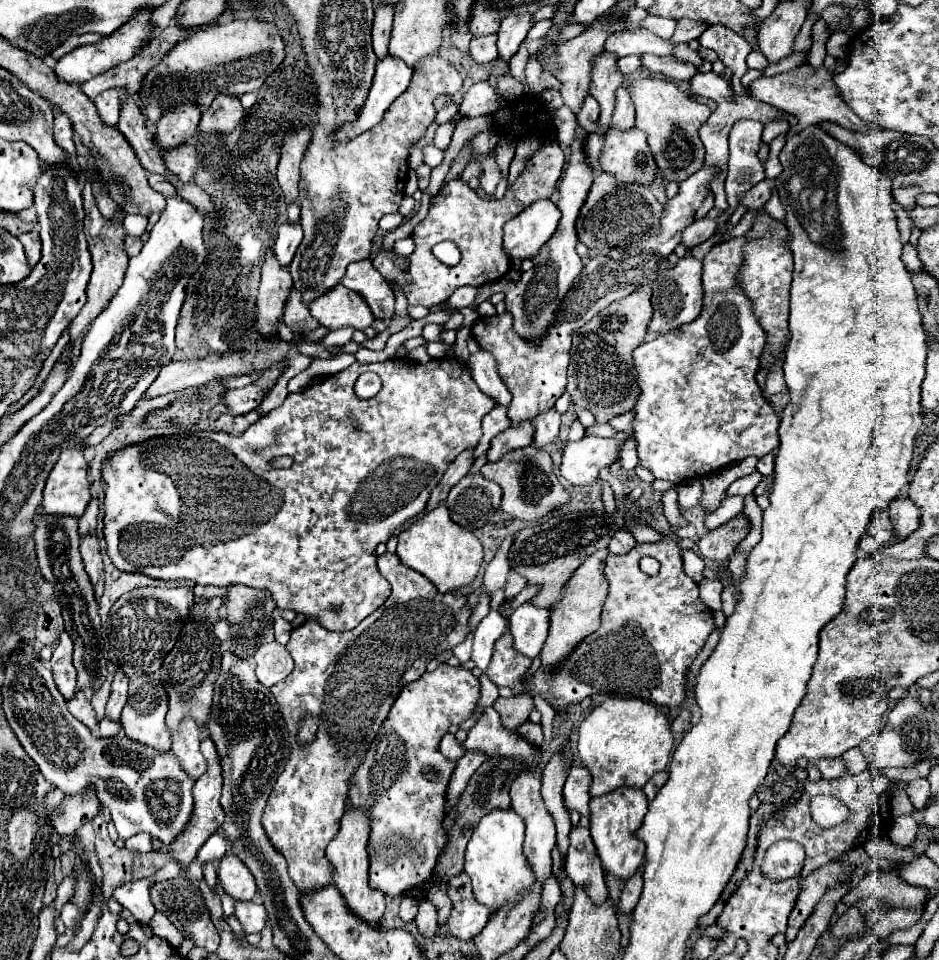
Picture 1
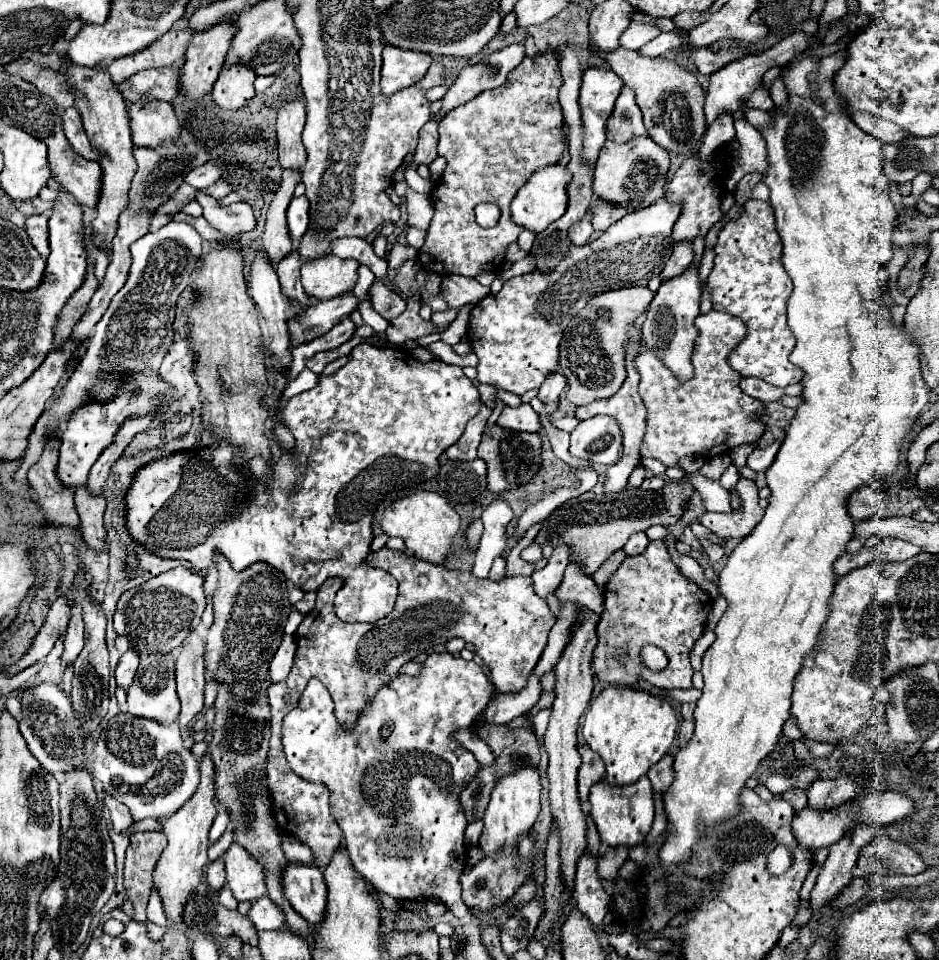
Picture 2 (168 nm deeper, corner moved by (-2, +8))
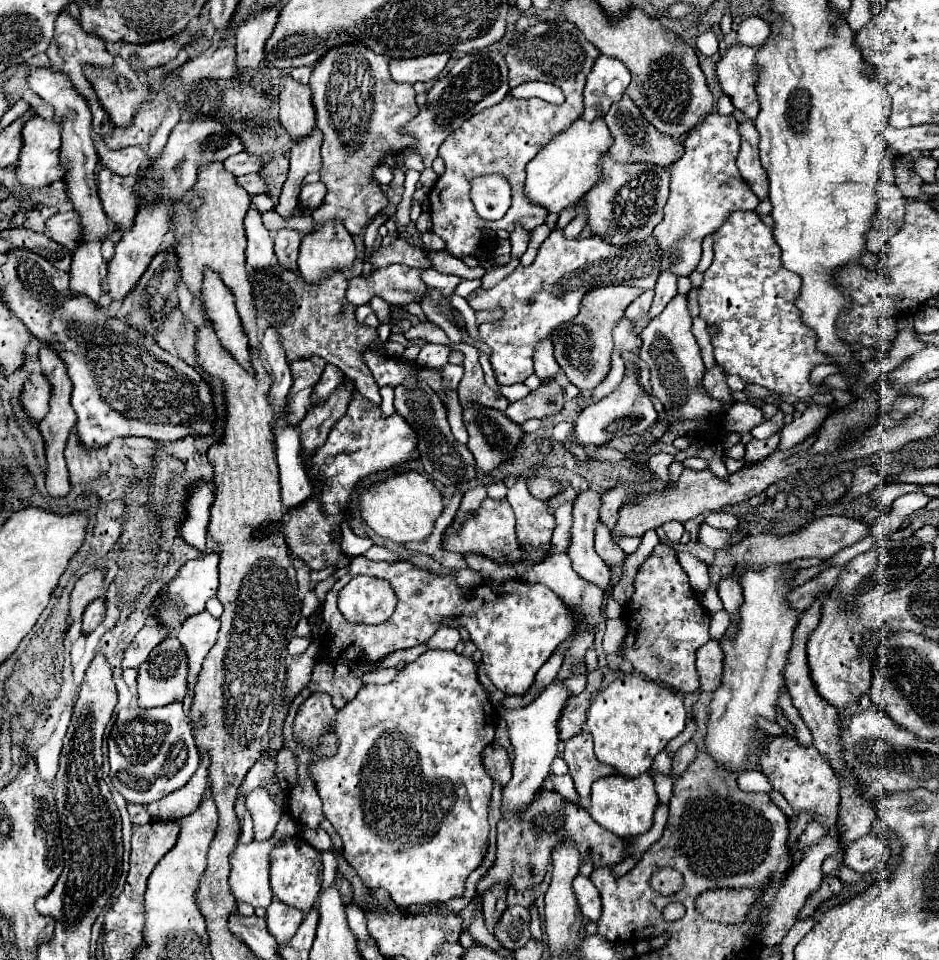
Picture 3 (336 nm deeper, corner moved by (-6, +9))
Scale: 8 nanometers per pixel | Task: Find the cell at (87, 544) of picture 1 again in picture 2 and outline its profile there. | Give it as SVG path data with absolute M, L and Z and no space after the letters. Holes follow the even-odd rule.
M78 486L76 490L76 510L82 522L82 536L90 550L104 552L108 548L106 544L106 530L102 524L102 516L106 510L106 500L102 494L92 496L86 486Z

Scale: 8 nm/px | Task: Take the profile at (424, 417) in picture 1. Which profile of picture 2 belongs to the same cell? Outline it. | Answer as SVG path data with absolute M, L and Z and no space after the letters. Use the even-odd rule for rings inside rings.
M358 344L350 352L350 360L338 372L334 372L332 376L320 376L316 388L306 390L306 392L290 398L288 404L286 404L286 408L280 408L280 412L274 414L274 424L280 424L282 422L284 426L288 426L290 434L296 438L296 446L294 446L292 452L286 450L282 444L278 444L280 456L276 460L268 462L266 458L256 456L256 458L244 462L242 456L240 456L240 448L234 448L234 446L230 446L230 444L224 442L218 448L182 450L182 452L172 452L168 456L162 456L158 460L152 460L152 462L144 464L134 474L132 484L126 490L126 496L124 496L124 504L126 504L126 530L128 530L128 534L140 546L144 546L148 552L156 554L158 558L186 560L196 570L210 568L210 564L216 564L216 554L222 554L222 556L228 558L228 562L232 564L232 568L238 570L238 572L246 570L250 564L266 562L266 564L274 566L276 570L280 570L286 576L286 580L290 580L302 592L314 592L314 590L318 590L328 578L344 578L344 584L342 584L342 588L337 592L334 599L334 612L336 612L336 616L342 622L376 622L376 620L388 616L392 612L392 608L394 608L396 580L388 572L378 570L378 568L370 568L366 564L366 558L370 554L370 544L374 540L374 534L372 534L374 512L386 500L386 496L390 492L412 490L414 484L418 488L420 484L436 478L438 476L438 468L440 468L438 460L440 460L442 452L446 448L450 448L452 444L458 442L458 438L462 436L468 420L474 418L480 408L482 408L482 404L480 404L478 388L464 376L464 372L462 372L460 366L450 366L450 364L444 364L440 360L420 362L420 360L416 360L404 348L376 348L372 344ZM216 454L238 454L238 456L236 458L230 456L230 458L218 460Z

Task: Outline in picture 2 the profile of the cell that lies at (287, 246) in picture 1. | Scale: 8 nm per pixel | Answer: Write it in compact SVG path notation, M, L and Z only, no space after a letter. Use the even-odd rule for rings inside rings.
M306 196L292 198L288 212L286 212L286 220L288 220L290 238L298 240L308 228L308 200L306 200Z

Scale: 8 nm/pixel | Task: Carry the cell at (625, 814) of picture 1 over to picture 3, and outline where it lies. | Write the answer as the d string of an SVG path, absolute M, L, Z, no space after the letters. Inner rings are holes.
M644 773L638 777L610 775L610 777L598 779L592 785L588 813L604 829L612 831L614 835L618 835L622 839L630 839L630 837L646 833L652 827L652 815L654 815L656 803L658 803L658 797L656 797L654 781L652 781L650 773Z

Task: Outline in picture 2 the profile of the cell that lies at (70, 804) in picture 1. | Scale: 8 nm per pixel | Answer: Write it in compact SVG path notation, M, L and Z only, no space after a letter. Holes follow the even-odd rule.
M106 796L106 800L108 800L108 810L112 814L112 824L116 826L118 832L126 830L132 824L132 818L130 818L128 808L124 804L120 804L118 800L114 800L112 796Z

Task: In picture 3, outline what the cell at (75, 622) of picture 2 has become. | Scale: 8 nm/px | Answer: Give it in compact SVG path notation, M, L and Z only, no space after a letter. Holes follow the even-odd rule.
M94 599L86 611L84 611L84 617L82 617L82 629L84 629L84 635L92 633L92 629L96 629L106 617L106 599Z

